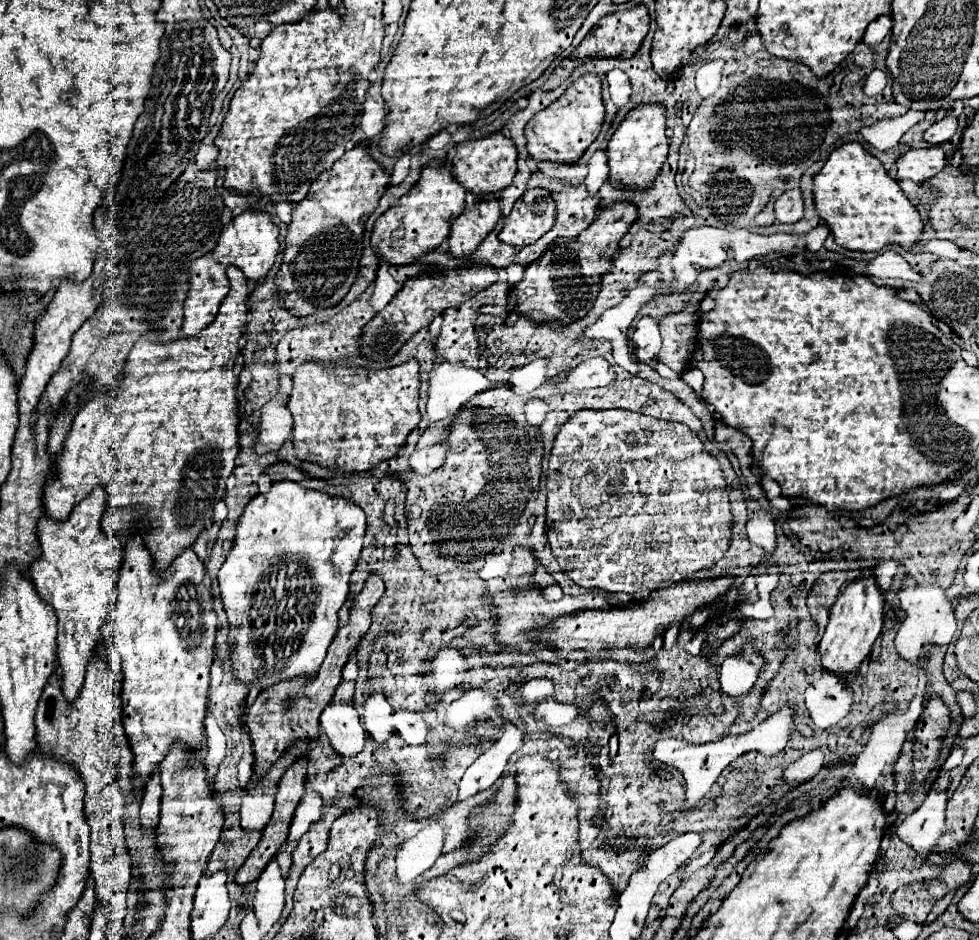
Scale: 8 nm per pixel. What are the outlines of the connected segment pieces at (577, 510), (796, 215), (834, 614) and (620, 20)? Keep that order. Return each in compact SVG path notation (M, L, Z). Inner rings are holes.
M608 409L608 411L578 411L574 417L568 419L560 427L560 433L556 435L554 449L550 455L550 469L548 469L548 507L546 507L546 535L550 541L552 555L560 563L562 573L566 573L576 585L586 589L602 589L602 591L624 591L628 595L636 595L642 591L656 591L662 587L668 587L672 583L684 581L696 571L714 567L724 553L730 547L732 537L732 513L730 513L730 501L728 501L728 489L726 479L722 475L720 463L716 457L712 457L708 451L704 451L704 445L700 439L682 423L652 419L648 415L640 415L634 411L622 411L622 409Z
M790 189L782 193L774 203L778 223L796 223L804 215L804 199L800 189Z
M874 577L848 583L848 587L840 593L836 603L830 607L830 619L818 645L822 667L846 679L854 677L860 665L870 657L872 645L882 631L882 623L884 623L884 595L874 583Z
M638 5L630 11L612 13L604 19L600 19L600 23L596 23L596 27L582 41L582 45L574 49L572 57L576 57L576 59L604 59L604 57L624 57L626 59L626 57L632 57L634 51L640 49L640 45L648 33L648 25L650 25L650 17L648 17L648 9L644 5Z

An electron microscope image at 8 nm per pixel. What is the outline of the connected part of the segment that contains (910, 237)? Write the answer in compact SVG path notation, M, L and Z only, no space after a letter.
M844 143L828 157L822 171L814 177L814 201L836 243L850 251L868 253L886 245L912 249L924 231L918 209L908 201L898 181L860 143Z

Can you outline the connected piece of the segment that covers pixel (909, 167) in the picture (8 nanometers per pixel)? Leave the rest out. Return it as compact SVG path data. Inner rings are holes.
M926 147L926 149L910 149L896 163L894 177L898 181L910 179L916 183L924 183L936 173L940 173L946 165L946 155L942 147Z

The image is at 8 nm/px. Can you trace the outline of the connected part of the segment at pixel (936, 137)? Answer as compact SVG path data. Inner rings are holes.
M950 113L946 115L942 121L936 121L926 133L924 133L924 141L930 145L938 145L938 143L946 143L952 139L952 135L958 129L958 119Z

